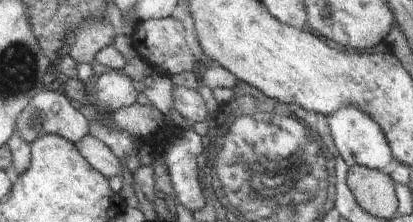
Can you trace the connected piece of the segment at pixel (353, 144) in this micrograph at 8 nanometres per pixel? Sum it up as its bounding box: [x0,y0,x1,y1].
[328,105,392,171]

